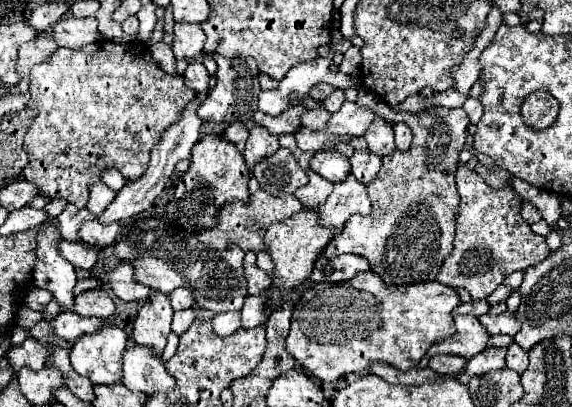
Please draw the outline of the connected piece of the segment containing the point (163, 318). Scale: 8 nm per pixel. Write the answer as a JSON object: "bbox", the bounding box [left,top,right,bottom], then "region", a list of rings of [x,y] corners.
{"bbox":[132,292,172,356],"region":[[[156,292],[148,304],[144,304],[138,310],[138,316],[134,320],[132,338],[138,346],[150,348],[156,356],[162,354],[166,346],[166,338],[170,334],[170,322],[172,322],[172,308],[170,298],[166,294]]]}

